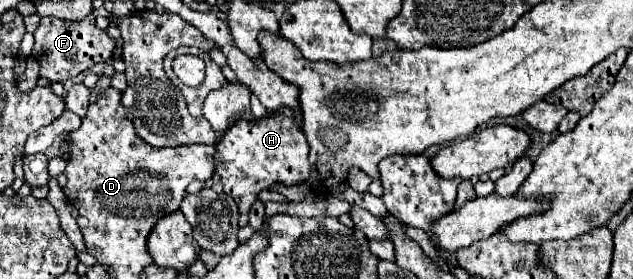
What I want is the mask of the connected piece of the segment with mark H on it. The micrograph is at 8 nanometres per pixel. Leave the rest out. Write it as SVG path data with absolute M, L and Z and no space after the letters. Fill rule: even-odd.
M282 107L276 113L266 113L262 119L240 119L230 127L224 139L216 145L214 167L222 179L224 193L232 195L240 209L240 225L246 225L248 211L256 201L258 193L268 189L274 181L284 181L288 185L298 185L308 179L308 143L300 127L296 127L294 111Z

